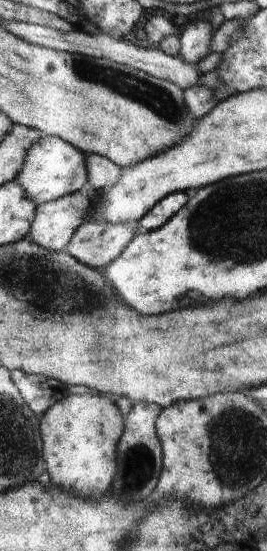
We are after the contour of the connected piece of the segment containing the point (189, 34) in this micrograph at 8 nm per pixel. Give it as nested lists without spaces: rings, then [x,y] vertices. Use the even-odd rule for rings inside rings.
[[[204,18],[190,23],[181,35],[183,51],[181,58],[187,63],[198,63],[211,53],[211,41],[215,34],[212,22]]]

